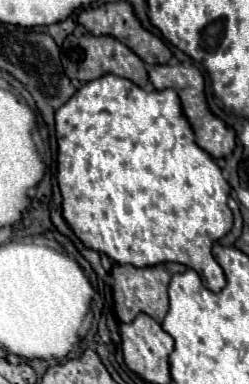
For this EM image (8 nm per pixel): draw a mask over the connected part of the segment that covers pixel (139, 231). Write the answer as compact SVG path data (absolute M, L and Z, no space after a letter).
M106 74L100 76L92 82L86 82L58 112L56 112L56 138L58 138L58 186L62 192L62 214L66 218L66 222L70 224L70 228L74 230L74 234L92 250L104 252L106 256L110 256L114 262L118 264L132 264L138 268L144 266L156 266L162 262L180 262L192 270L196 270L200 274L200 278L204 280L204 286L212 292L218 292L224 288L226 284L226 276L224 270L220 268L220 264L214 260L212 256L212 242L216 238L222 238L230 232L232 228L232 210L228 208L228 196L230 196L230 186L226 182L226 178L222 176L220 166L214 162L214 158L202 150L196 144L196 136L194 130L190 126L190 122L186 120L184 112L182 112L182 104L180 104L180 96L176 94L176 90L166 88L166 90L152 90L146 92L140 86L136 86L134 82L114 76L114 74Z

